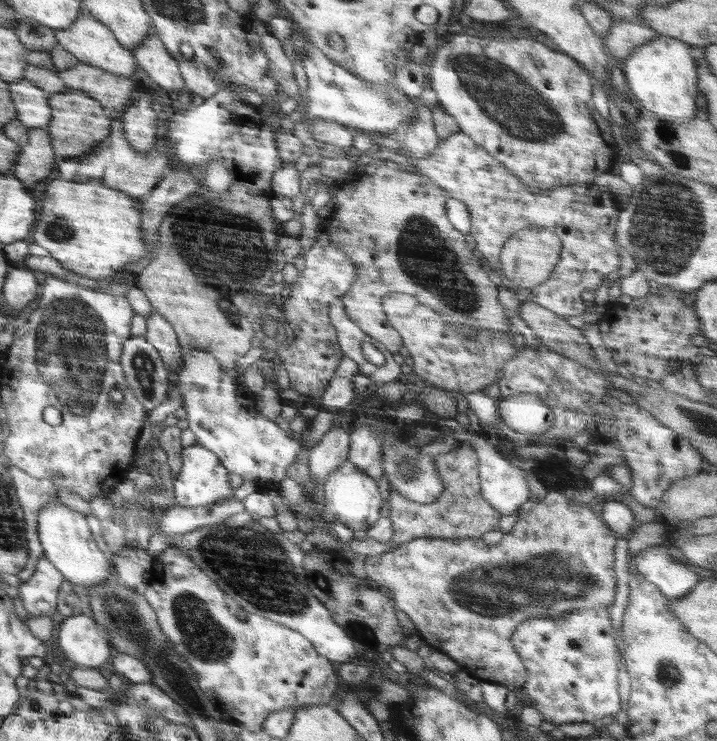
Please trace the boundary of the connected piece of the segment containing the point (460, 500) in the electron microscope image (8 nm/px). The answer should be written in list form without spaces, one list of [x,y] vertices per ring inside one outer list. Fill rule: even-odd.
[[[466,443],[460,444],[447,453],[437,454],[435,464],[439,476],[446,485],[444,492],[430,504],[418,504],[398,494],[396,487],[389,484],[390,492],[389,498],[385,500],[384,514],[392,521],[394,537],[386,543],[372,539],[357,541],[354,538],[348,544],[351,550],[365,557],[378,556],[416,538],[479,538],[487,532],[499,529],[498,524],[502,514],[496,508],[492,508],[481,494],[479,459],[474,448]]]

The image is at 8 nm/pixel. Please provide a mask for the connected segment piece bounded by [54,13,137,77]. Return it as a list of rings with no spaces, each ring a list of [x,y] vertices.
[[[82,14],[70,28],[54,29],[58,44],[79,62],[89,64],[112,74],[131,77],[136,72],[137,63],[131,49],[123,47],[114,33],[90,14]]]

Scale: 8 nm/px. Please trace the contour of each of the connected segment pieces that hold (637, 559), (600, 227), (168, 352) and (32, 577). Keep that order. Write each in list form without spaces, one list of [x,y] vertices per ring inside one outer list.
[[[670,544],[646,548],[634,556],[631,568],[642,575],[670,600],[684,598],[692,592],[700,578],[690,566],[670,556]]]
[[[462,131],[452,133],[445,139],[439,140],[438,146],[432,150],[432,154],[428,156],[428,158],[420,158],[420,160],[416,160],[416,158],[412,158],[412,156],[406,156],[411,159],[413,165],[417,168],[420,174],[426,175],[428,178],[432,179],[440,188],[446,192],[448,198],[454,198],[460,200],[467,208],[468,212],[470,212],[470,220],[471,220],[471,229],[469,234],[472,235],[476,240],[476,248],[482,253],[485,264],[492,264],[494,268],[501,268],[501,262],[499,259],[502,247],[504,243],[510,236],[514,235],[514,233],[522,230],[526,227],[530,227],[532,225],[541,226],[547,229],[550,229],[556,236],[560,237],[560,242],[562,244],[560,260],[552,270],[552,274],[548,277],[548,280],[542,282],[542,284],[538,284],[538,286],[534,286],[532,290],[532,302],[536,302],[538,306],[542,306],[554,312],[554,314],[561,316],[563,319],[568,318],[568,316],[578,316],[579,314],[583,314],[587,308],[584,305],[584,301],[582,301],[582,294],[584,292],[588,292],[588,290],[597,290],[599,286],[602,284],[602,279],[606,276],[614,277],[616,272],[619,270],[620,266],[620,256],[618,255],[618,247],[616,247],[616,243],[614,242],[615,234],[616,234],[616,222],[618,222],[618,212],[620,212],[621,205],[619,204],[619,200],[616,199],[616,196],[612,194],[610,191],[604,191],[604,189],[600,189],[597,185],[594,185],[592,182],[590,183],[582,183],[575,184],[570,186],[558,186],[558,188],[552,188],[552,190],[548,190],[546,194],[544,192],[534,192],[532,188],[528,188],[528,186],[524,186],[522,182],[520,182],[520,178],[518,176],[514,176],[511,172],[508,172],[502,162],[498,162],[494,156],[490,156],[484,148],[480,148],[465,132]]]
[[[153,310],[152,314],[146,318],[147,332],[144,338],[158,349],[158,354],[163,360],[168,374],[174,378],[176,370],[182,364],[182,350],[179,345],[173,326],[164,318]]]
[[[42,555],[36,559],[35,566],[24,575],[18,593],[24,608],[30,615],[52,617],[57,610],[57,596],[60,584],[65,581],[52,562]]]

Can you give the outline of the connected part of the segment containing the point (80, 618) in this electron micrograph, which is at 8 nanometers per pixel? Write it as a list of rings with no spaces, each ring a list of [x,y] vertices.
[[[84,612],[64,618],[58,632],[58,646],[76,666],[99,668],[115,654],[99,625]]]

